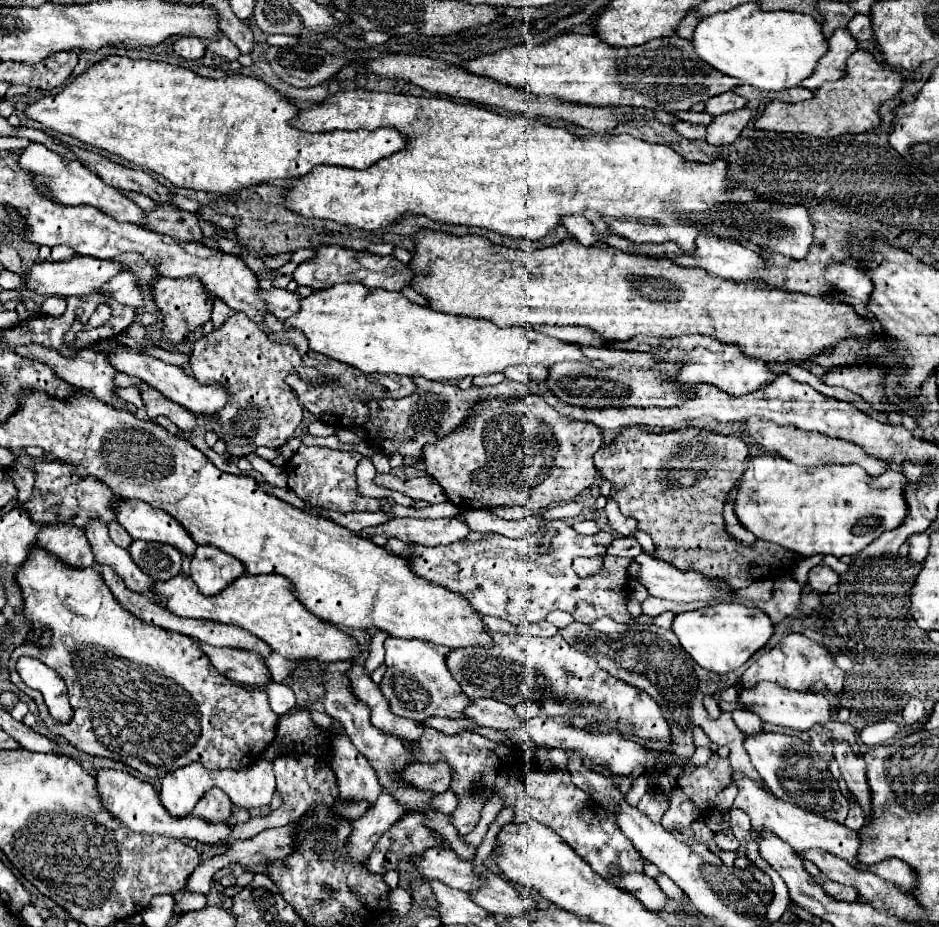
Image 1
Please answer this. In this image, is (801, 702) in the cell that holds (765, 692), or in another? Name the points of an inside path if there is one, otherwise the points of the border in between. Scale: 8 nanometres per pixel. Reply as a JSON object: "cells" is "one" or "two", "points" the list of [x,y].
{"cells":"one","points":[[783,696]]}

